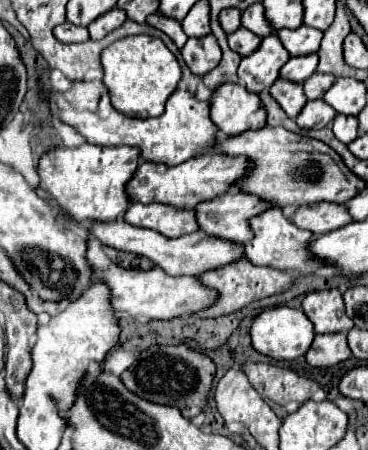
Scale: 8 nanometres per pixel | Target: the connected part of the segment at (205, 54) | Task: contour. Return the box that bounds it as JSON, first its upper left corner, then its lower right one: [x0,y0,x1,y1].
[181,35,221,77]

